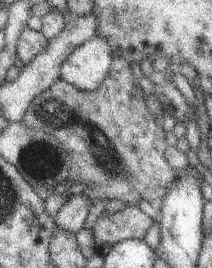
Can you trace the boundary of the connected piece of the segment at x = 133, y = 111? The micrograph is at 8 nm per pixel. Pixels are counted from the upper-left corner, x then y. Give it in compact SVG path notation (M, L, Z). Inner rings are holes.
M118 56L111 74L104 85L96 91L82 91L77 86L64 81L62 78L39 98L28 110L22 123L30 128L36 128L42 132L58 138L65 147L66 152L72 156L72 170L70 179L75 184L85 184L88 188L84 196L92 200L92 204L100 199L122 200L127 206L136 206L141 200L165 200L172 189L179 184L182 172L176 170L168 159L168 150L171 149L166 138L166 130L158 123L154 112L150 110L146 102L146 93L139 86L134 64L128 58Z

